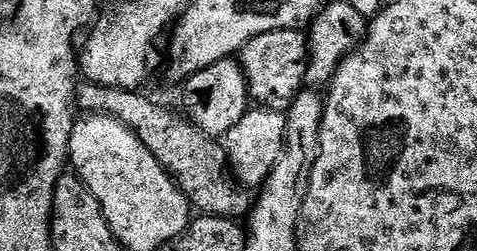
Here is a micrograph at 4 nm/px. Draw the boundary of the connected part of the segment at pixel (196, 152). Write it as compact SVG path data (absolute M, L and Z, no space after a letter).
M83 84L77 90L77 106L83 112L108 114L131 129L141 144L153 152L163 169L175 179L187 201L200 215L216 214L222 218L246 219L251 213L253 202L250 197L247 199L248 187L228 173L226 149L216 139L198 130L186 117L177 118L145 95L134 90L115 90L112 86Z

